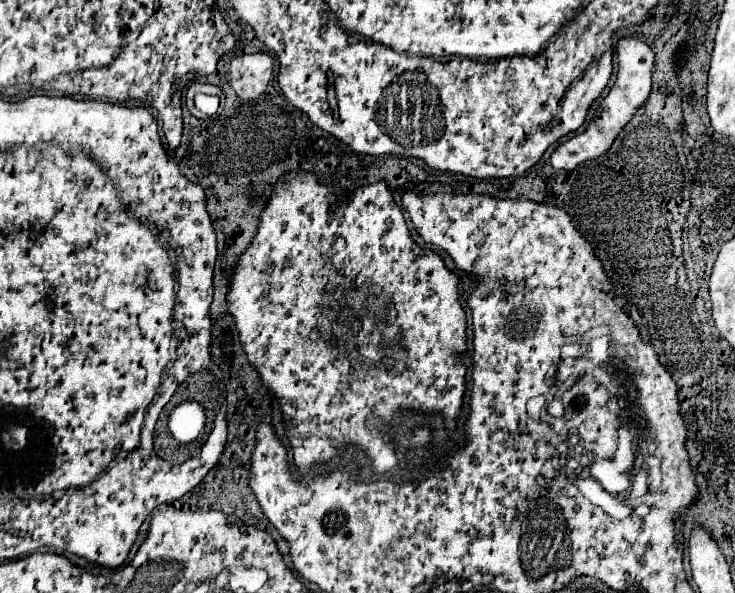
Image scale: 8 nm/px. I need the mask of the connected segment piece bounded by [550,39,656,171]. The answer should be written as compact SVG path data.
M622 39L620 41L620 45L618 45L618 75L616 75L616 83L614 83L614 87L610 89L610 93L602 101L602 113L600 113L600 117L594 119L584 133L574 135L572 139L568 139L566 143L562 143L552 153L550 161L552 161L554 169L572 171L580 163L598 159L598 157L602 157L602 155L608 153L608 149L612 147L614 139L620 135L620 131L632 119L632 115L636 113L636 109L640 109L646 103L646 99L648 99L648 95L652 91L654 59L656 59L656 53L646 43L636 41L636 39Z

